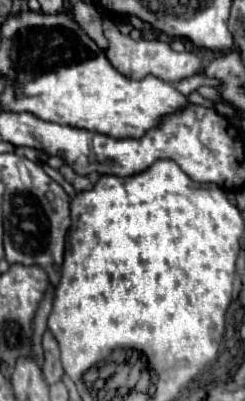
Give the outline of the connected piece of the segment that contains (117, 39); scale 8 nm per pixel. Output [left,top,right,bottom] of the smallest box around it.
[103,22,203,84]

